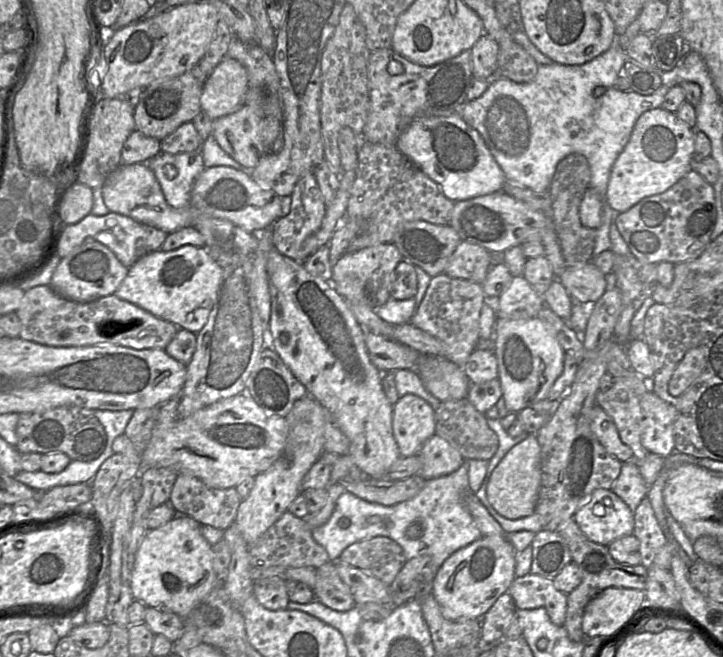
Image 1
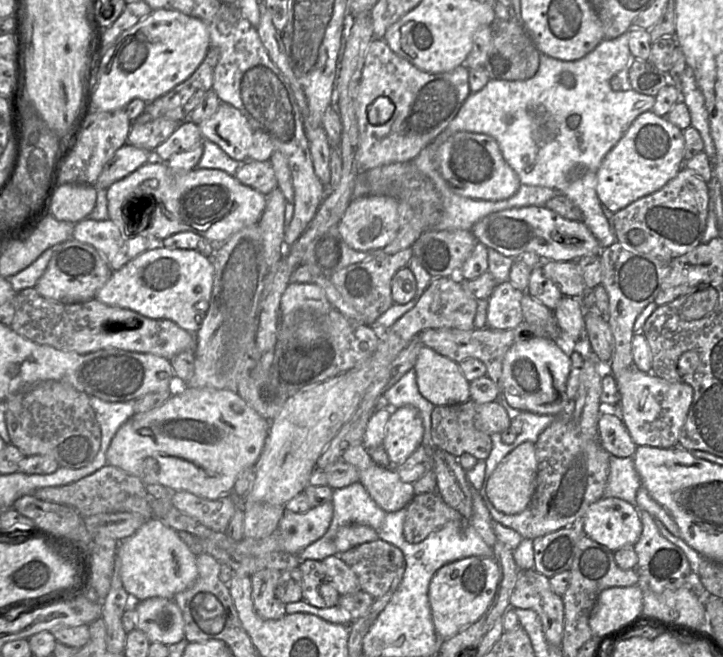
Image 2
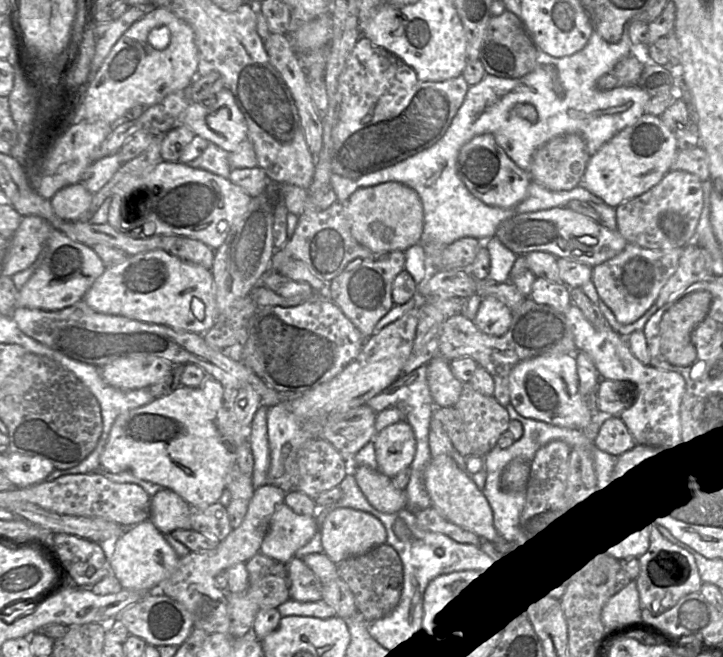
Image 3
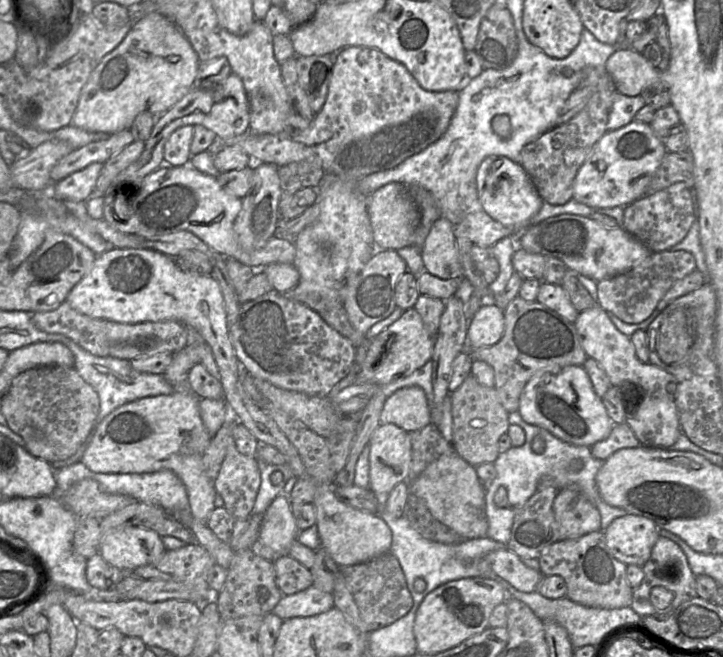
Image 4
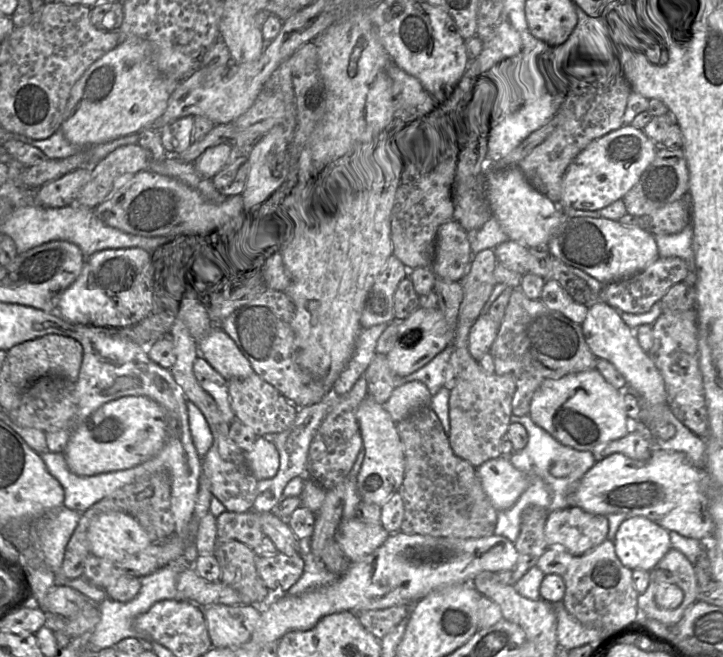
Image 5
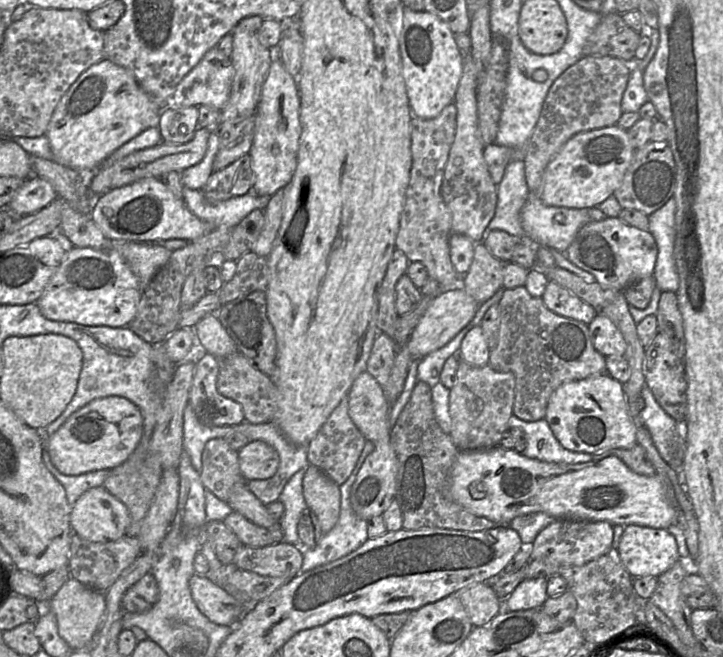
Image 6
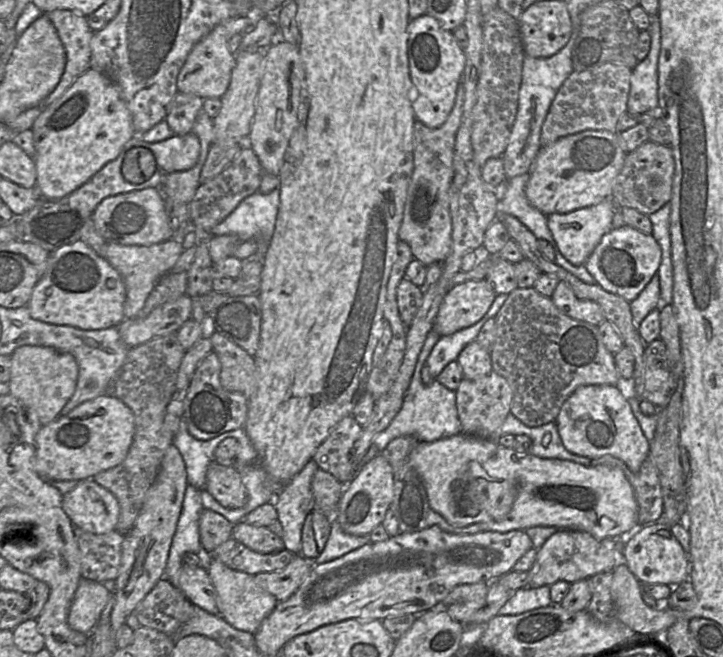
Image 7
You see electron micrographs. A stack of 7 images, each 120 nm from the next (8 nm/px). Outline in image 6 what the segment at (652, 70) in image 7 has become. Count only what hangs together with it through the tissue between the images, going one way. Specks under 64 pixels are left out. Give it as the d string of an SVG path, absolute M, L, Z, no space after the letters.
M646 29L645 33L640 33L640 34L648 35L651 38L651 44L650 44L650 47L649 47L649 50L646 56L642 60L637 60L637 61L634 61L633 63L630 63L631 73L630 73L628 84L623 93L623 97L621 101L621 110L623 113L638 112L639 109L642 107L642 105L645 104L649 100L647 91L644 88L643 76L644 76L645 68L650 63L650 61L653 59L657 51L657 47L659 44L659 30L658 29Z

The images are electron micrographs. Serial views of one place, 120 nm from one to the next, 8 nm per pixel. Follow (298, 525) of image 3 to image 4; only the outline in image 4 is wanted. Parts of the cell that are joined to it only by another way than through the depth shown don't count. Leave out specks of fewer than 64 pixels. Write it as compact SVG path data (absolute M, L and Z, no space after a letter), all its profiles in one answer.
M278 496L262 515L258 540L282 556L287 555L298 534L289 498Z

